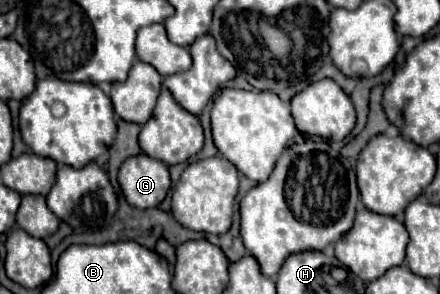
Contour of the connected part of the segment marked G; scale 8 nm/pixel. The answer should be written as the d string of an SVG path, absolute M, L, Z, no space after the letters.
M146 154L130 156L118 172L118 184L130 206L140 210L160 206L170 188L168 166Z

